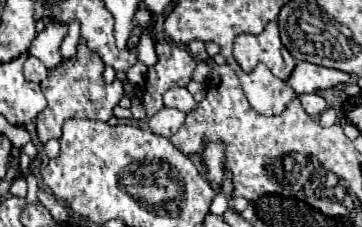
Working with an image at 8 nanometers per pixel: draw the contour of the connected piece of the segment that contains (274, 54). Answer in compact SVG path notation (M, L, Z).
M269 23L261 35L239 35L235 39L233 57L245 73L251 73L257 63L265 63L281 81L287 81L297 65L279 39L277 23Z

